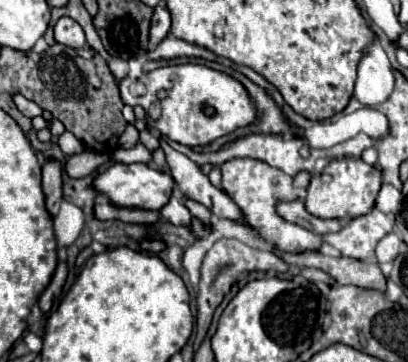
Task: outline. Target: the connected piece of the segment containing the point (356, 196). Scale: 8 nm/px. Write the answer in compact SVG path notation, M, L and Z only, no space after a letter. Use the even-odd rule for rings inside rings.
M332 159L324 173L330 175L330 181L324 183L320 175L310 179L306 209L320 219L354 219L366 215L376 201L376 195L382 187L382 175L376 167L364 163L362 159Z

